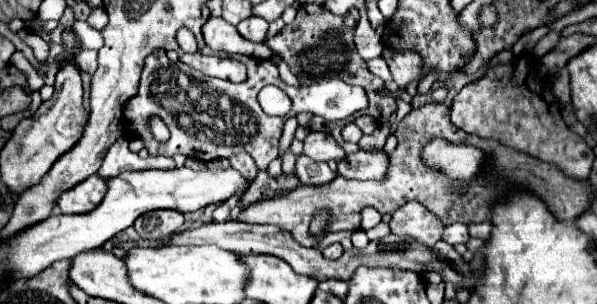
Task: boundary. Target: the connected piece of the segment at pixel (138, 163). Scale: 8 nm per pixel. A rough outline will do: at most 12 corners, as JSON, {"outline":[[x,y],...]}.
{"outline":[[122,136],[104,156],[98,174],[118,176],[128,170],[168,170],[166,156],[140,158]]}

